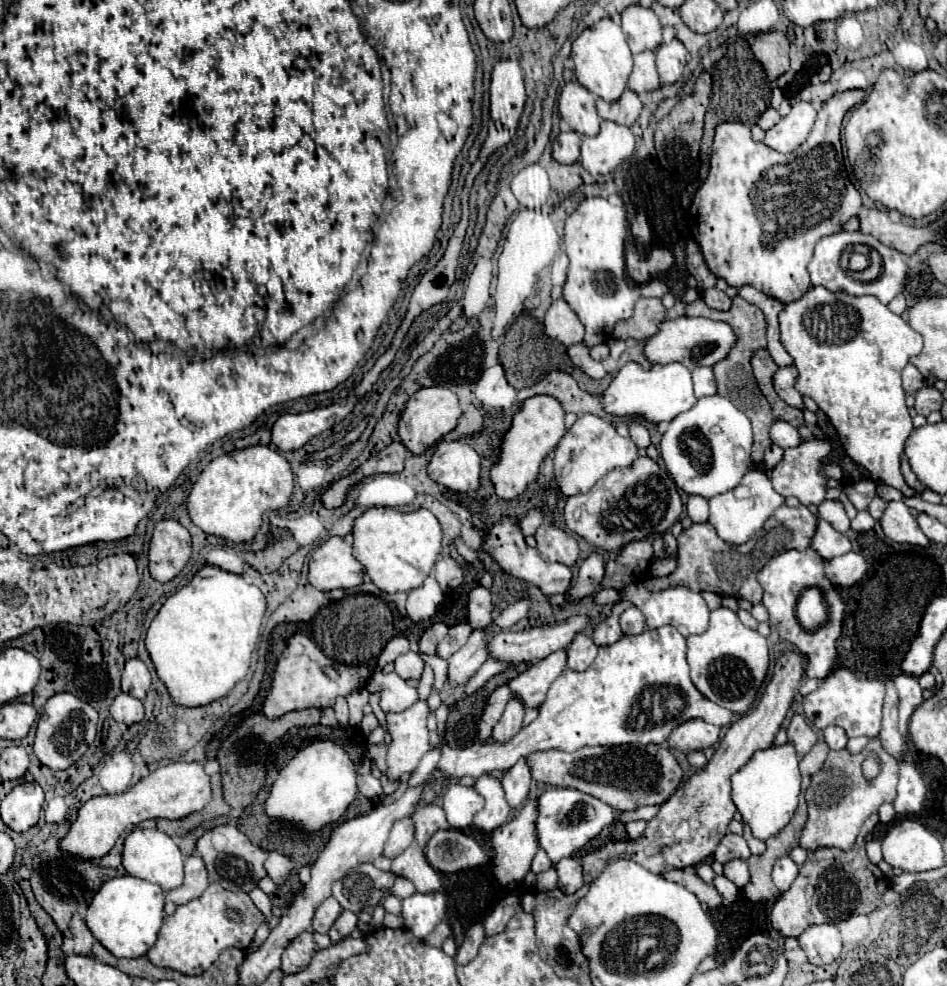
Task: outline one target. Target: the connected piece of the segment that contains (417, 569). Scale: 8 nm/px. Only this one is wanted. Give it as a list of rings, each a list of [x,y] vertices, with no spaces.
[[[369,508],[353,522],[353,556],[363,564],[367,576],[381,592],[409,592],[413,588],[419,588],[423,580],[429,576],[435,560],[441,556],[441,526],[437,518],[425,510],[411,510],[401,512],[397,508]]]

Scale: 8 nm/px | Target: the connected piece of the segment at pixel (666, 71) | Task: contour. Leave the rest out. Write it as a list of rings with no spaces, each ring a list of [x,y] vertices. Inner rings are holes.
[[[675,38],[669,44],[661,44],[655,50],[655,54],[657,54],[657,70],[661,84],[675,84],[685,68],[685,60],[687,60],[685,46]]]

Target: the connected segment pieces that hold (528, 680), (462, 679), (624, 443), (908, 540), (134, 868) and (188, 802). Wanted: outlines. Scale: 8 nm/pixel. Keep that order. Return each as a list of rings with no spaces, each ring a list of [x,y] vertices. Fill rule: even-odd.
[[[561,648],[541,658],[539,662],[531,664],[523,674],[513,678],[509,686],[513,692],[521,696],[521,700],[525,700],[525,708],[535,708],[543,704],[549,692],[549,686],[563,672],[565,666],[567,666],[567,650]]]
[[[473,630],[467,644],[459,652],[455,652],[451,658],[447,658],[447,664],[449,664],[447,680],[453,688],[467,686],[467,682],[483,666],[483,662],[487,660],[485,642],[487,642],[487,634],[483,630]]]
[[[583,414],[567,430],[567,434],[561,438],[561,442],[555,450],[555,458],[553,458],[555,482],[565,496],[589,492],[601,476],[605,476],[607,472],[611,472],[615,468],[625,468],[625,466],[633,464],[633,460],[637,456],[639,456],[639,452],[637,452],[637,446],[633,444],[633,440],[619,436],[611,422],[607,422],[599,416],[593,416],[593,414]]]
[[[903,500],[887,502],[887,508],[881,516],[881,526],[887,538],[899,544],[913,544],[913,546],[929,546],[927,536],[921,532],[911,508],[905,506]]]
[[[133,828],[133,832],[129,832],[123,842],[123,868],[127,870],[127,874],[149,880],[149,882],[161,886],[163,892],[173,890],[183,882],[183,860],[185,860],[185,856],[181,854],[181,850],[173,842],[173,838],[157,828],[155,830]]]
[[[173,762],[157,768],[147,778],[141,778],[133,788],[123,794],[95,796],[79,808],[77,820],[71,824],[65,838],[61,838],[59,848],[81,860],[99,860],[115,844],[115,840],[125,832],[149,818],[169,818],[179,820],[191,812],[199,812],[211,800],[211,784],[203,766],[197,762]]]

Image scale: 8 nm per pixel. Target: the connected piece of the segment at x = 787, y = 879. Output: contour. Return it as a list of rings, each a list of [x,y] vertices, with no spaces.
[[[781,856],[781,858],[775,860],[771,876],[773,876],[775,886],[777,886],[781,892],[785,892],[785,890],[791,886],[791,882],[795,880],[797,872],[799,872],[799,866],[797,866],[789,856]]]

